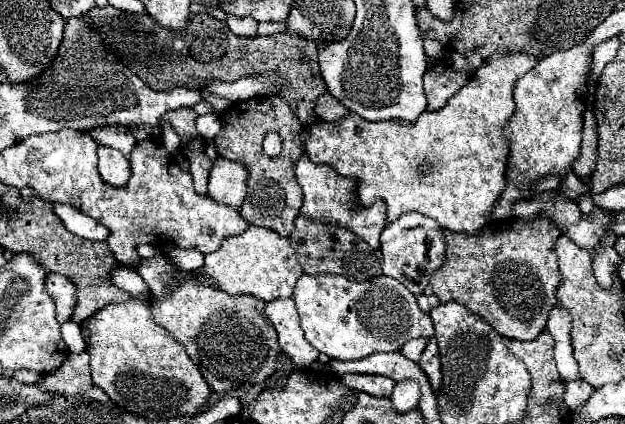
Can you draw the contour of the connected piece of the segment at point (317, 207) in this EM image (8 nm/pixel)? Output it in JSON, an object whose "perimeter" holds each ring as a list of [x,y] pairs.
{"perimeter":[[[305,154],[299,158],[299,162],[295,164],[295,176],[299,186],[303,188],[303,206],[301,206],[301,214],[307,218],[319,218],[319,220],[329,220],[329,212],[331,212],[331,220],[333,224],[345,226],[347,230],[351,228],[357,236],[361,236],[371,248],[379,248],[379,234],[385,228],[385,204],[383,202],[375,202],[369,208],[361,208],[355,204],[355,186],[357,182],[353,182],[353,178],[343,178],[339,176],[335,170],[331,170],[331,166],[315,166]]]}

